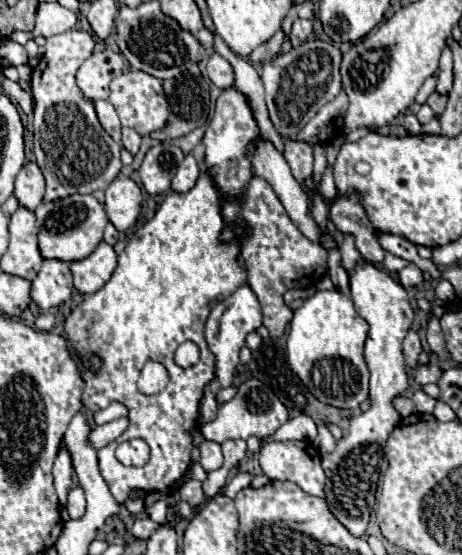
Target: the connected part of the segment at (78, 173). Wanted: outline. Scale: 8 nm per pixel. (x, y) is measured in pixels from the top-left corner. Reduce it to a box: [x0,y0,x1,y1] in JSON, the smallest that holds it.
[30,30,122,202]

